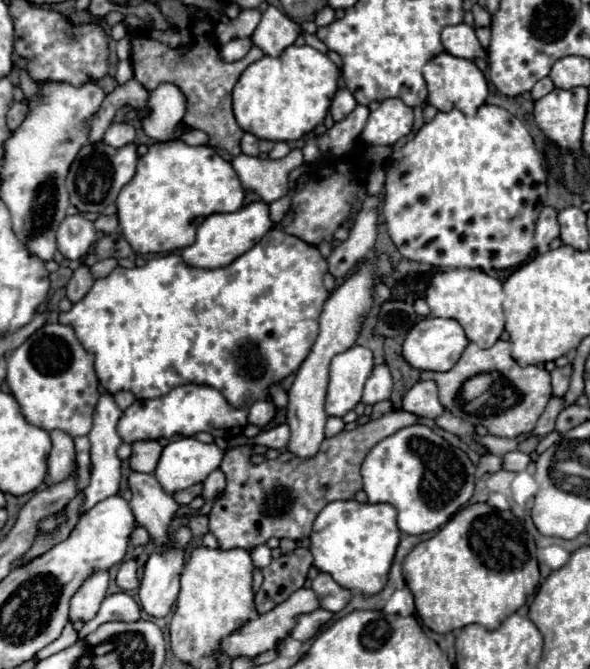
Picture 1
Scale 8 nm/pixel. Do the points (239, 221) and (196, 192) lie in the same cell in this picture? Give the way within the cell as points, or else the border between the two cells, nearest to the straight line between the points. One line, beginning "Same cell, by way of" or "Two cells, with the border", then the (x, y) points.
Two cells, with the border (180, 251), (195, 242), (197, 229), (209, 215), (214, 215), (215, 213), (234, 213), (244, 206)

